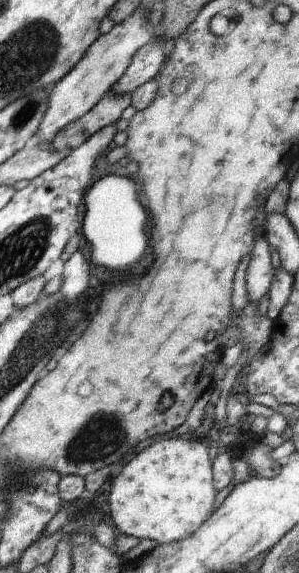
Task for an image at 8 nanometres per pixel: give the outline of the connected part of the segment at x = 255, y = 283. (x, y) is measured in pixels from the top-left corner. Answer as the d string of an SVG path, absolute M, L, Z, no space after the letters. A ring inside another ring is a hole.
M259 235L258 242L252 248L247 269L245 270L245 289L248 303L257 304L268 291L274 269L270 265L270 246Z

